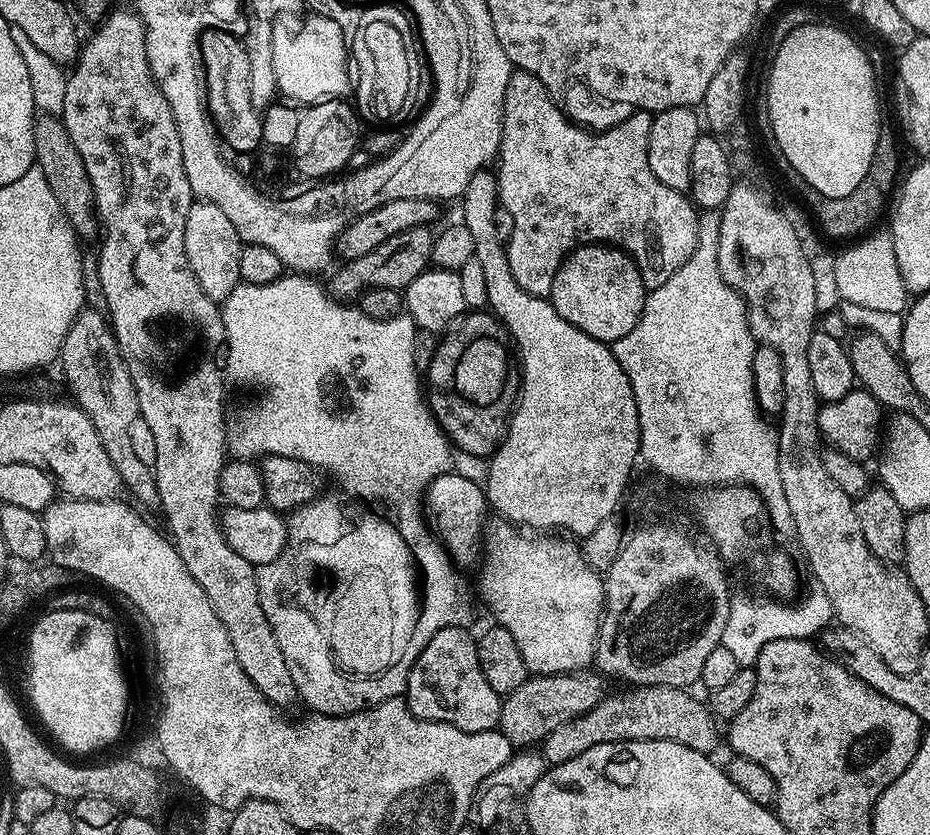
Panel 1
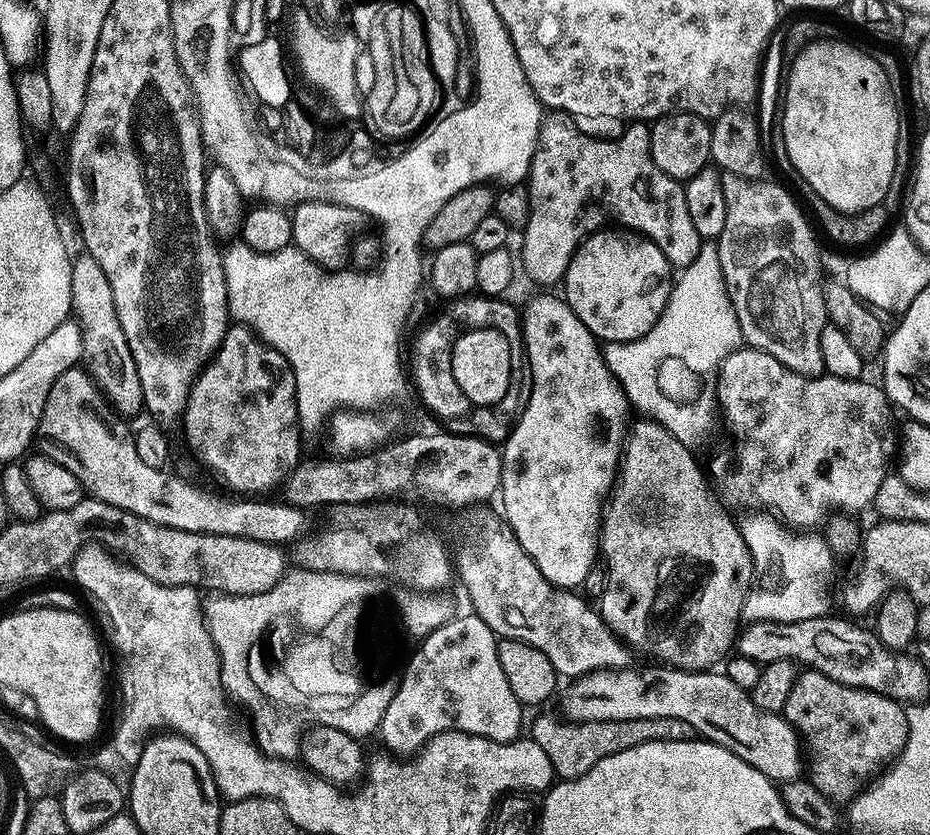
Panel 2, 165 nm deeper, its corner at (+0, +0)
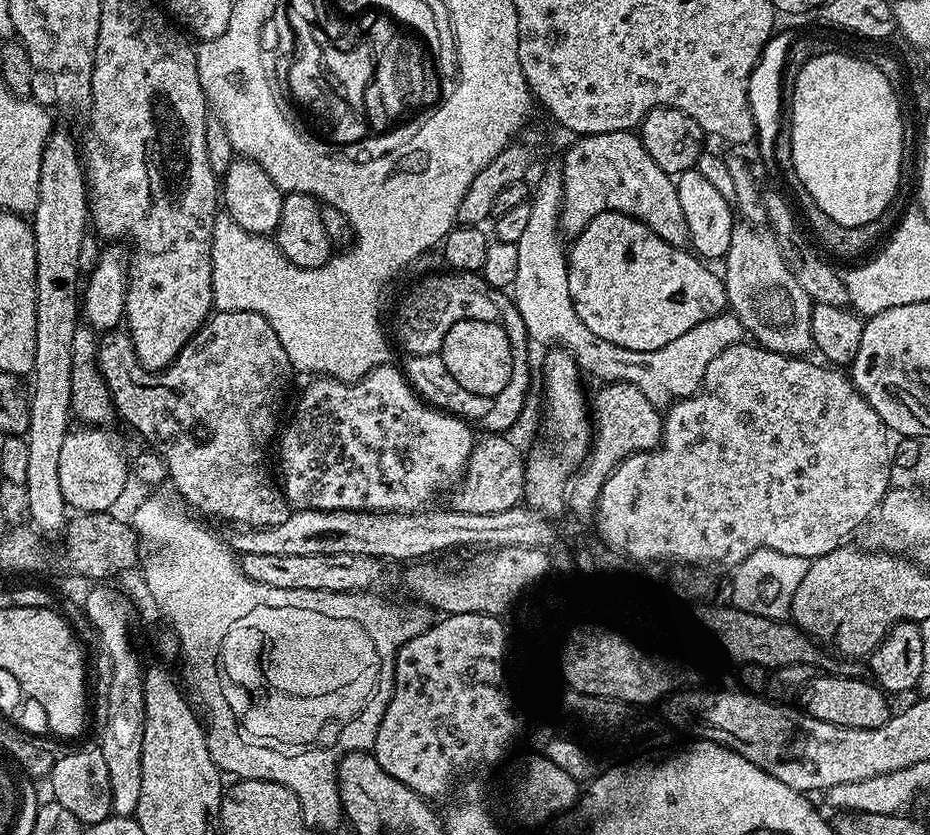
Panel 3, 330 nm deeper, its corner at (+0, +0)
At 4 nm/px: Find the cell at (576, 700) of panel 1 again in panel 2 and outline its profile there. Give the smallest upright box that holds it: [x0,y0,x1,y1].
[559,666,801,782]

